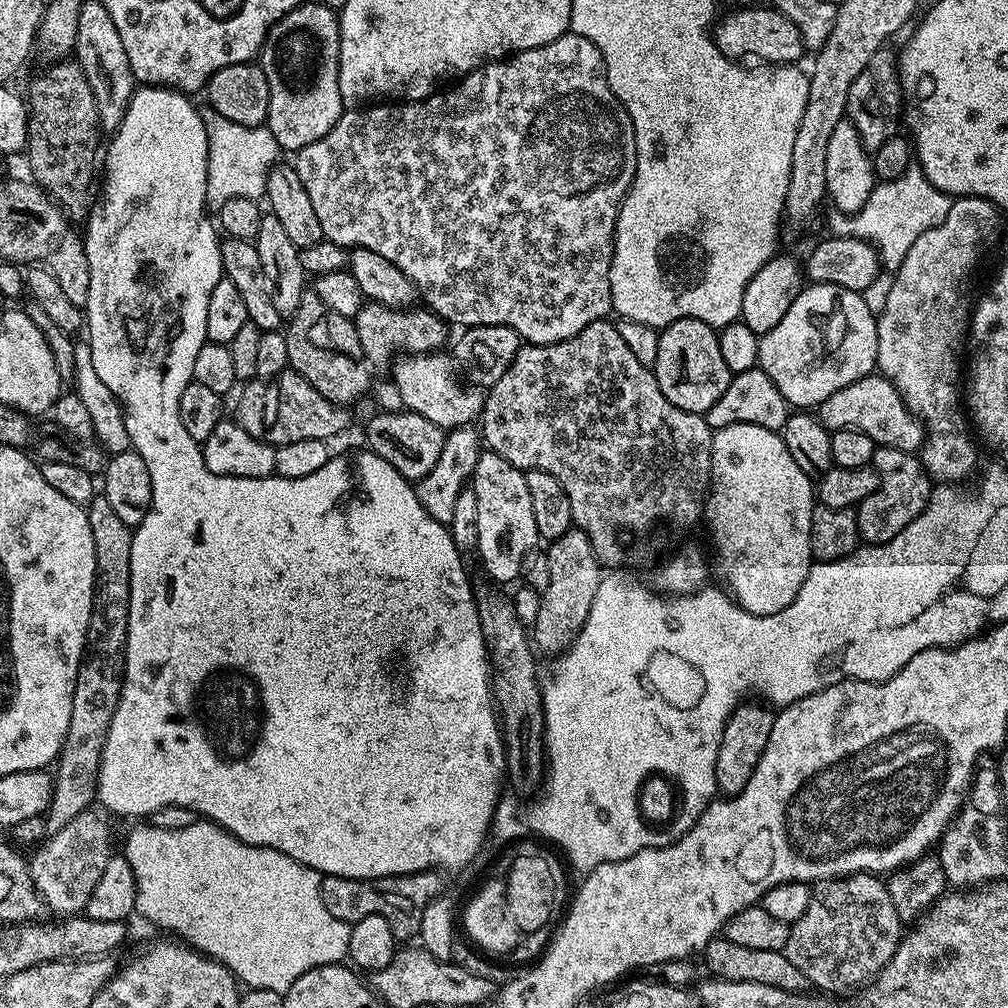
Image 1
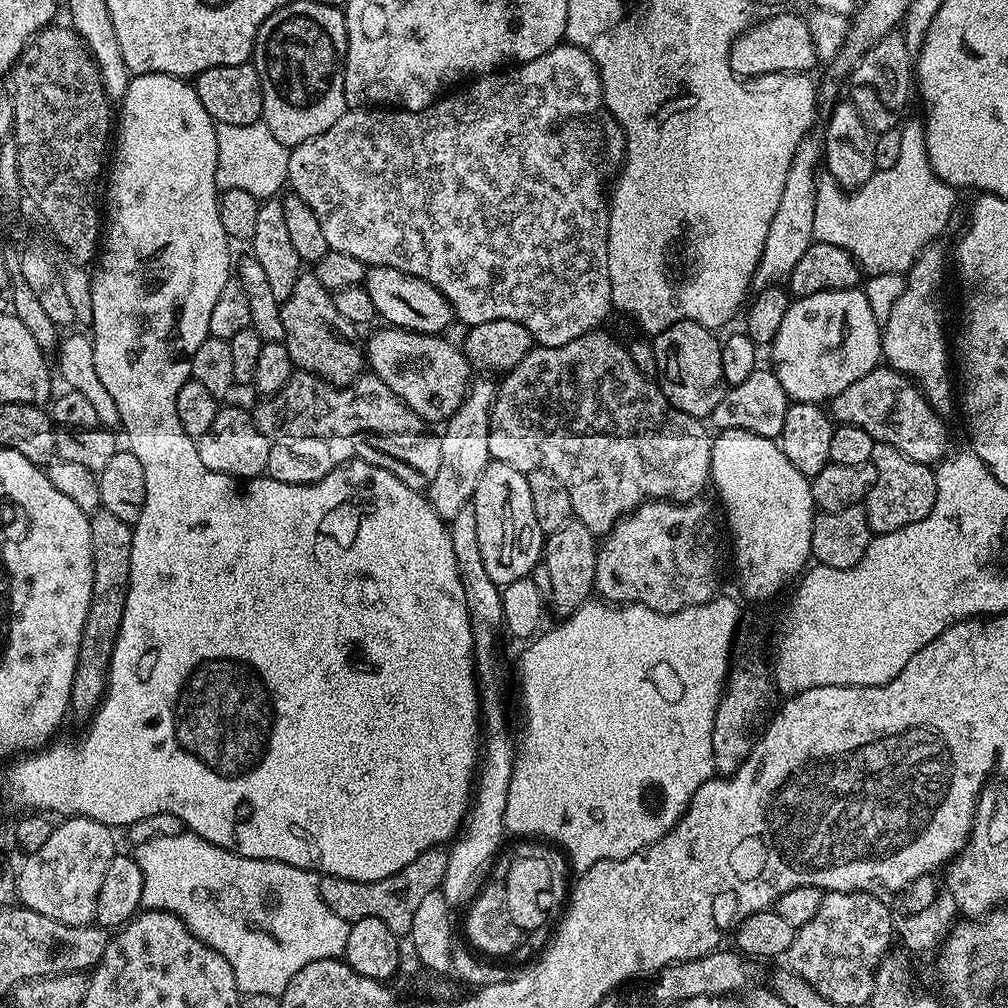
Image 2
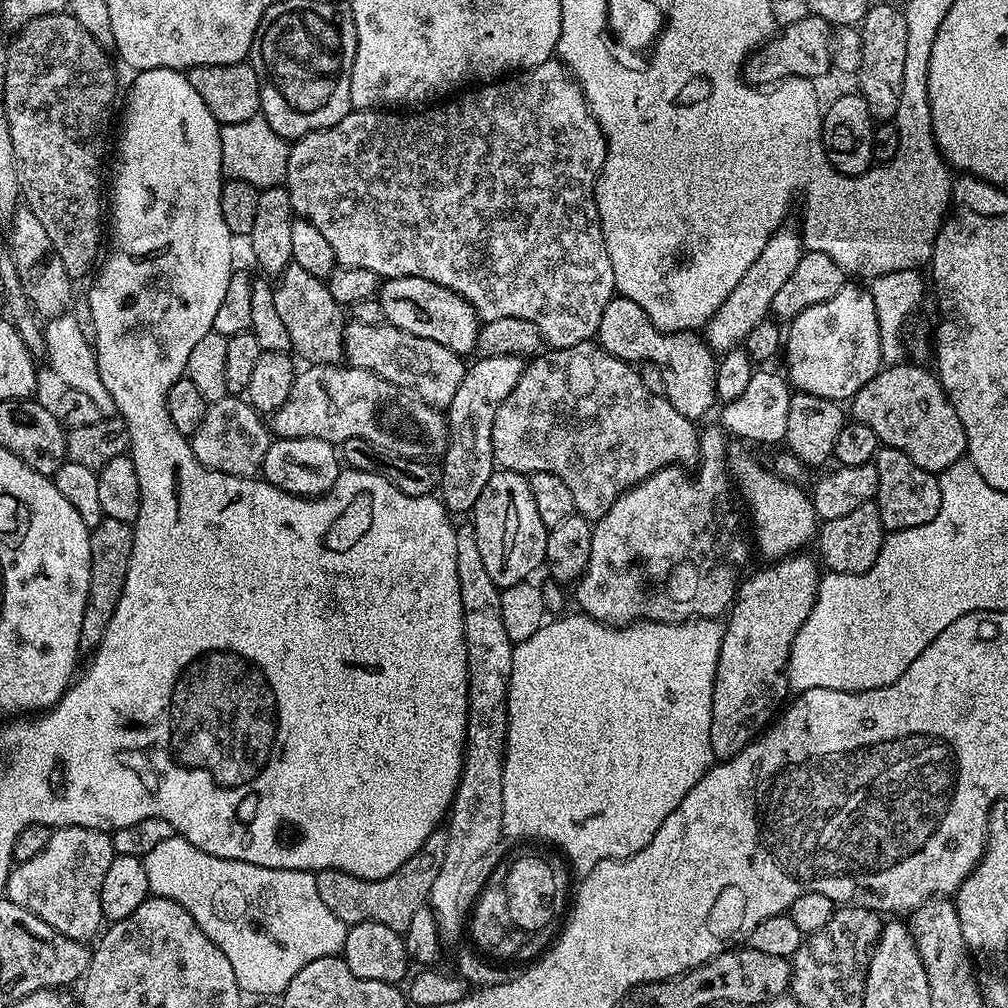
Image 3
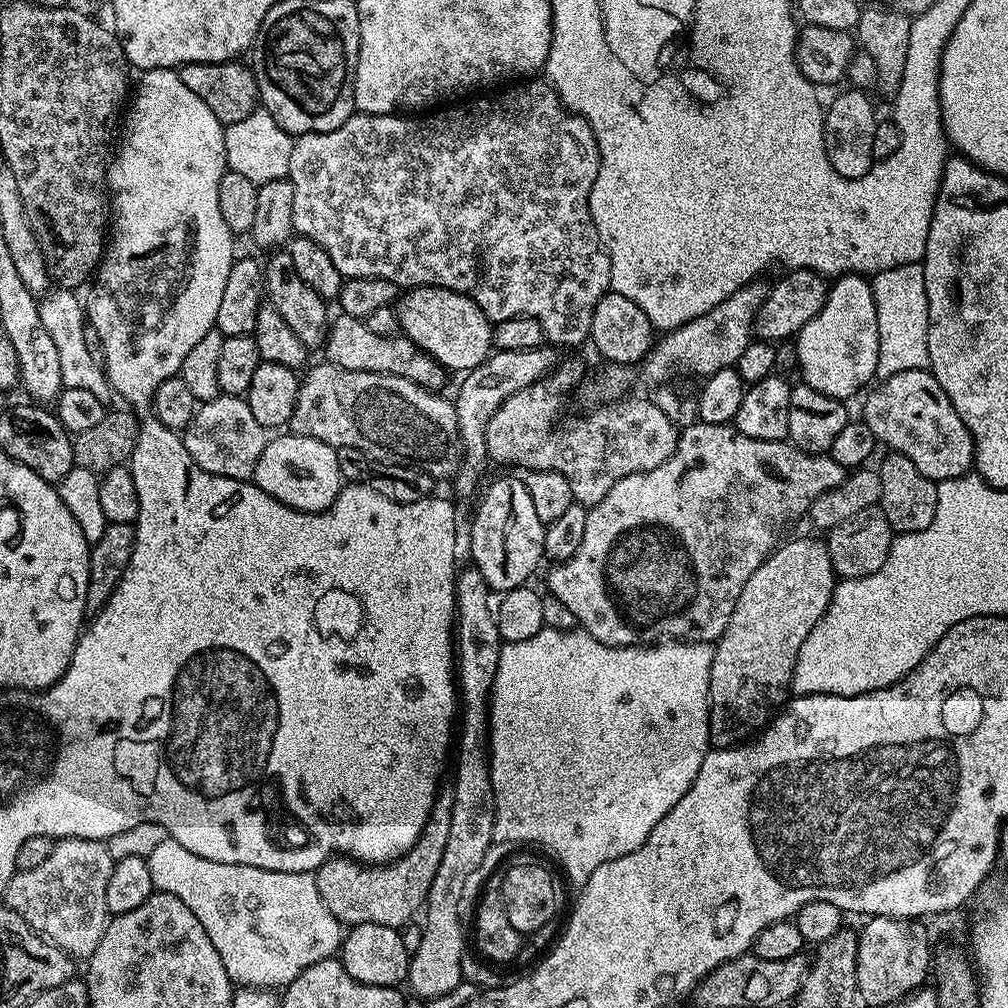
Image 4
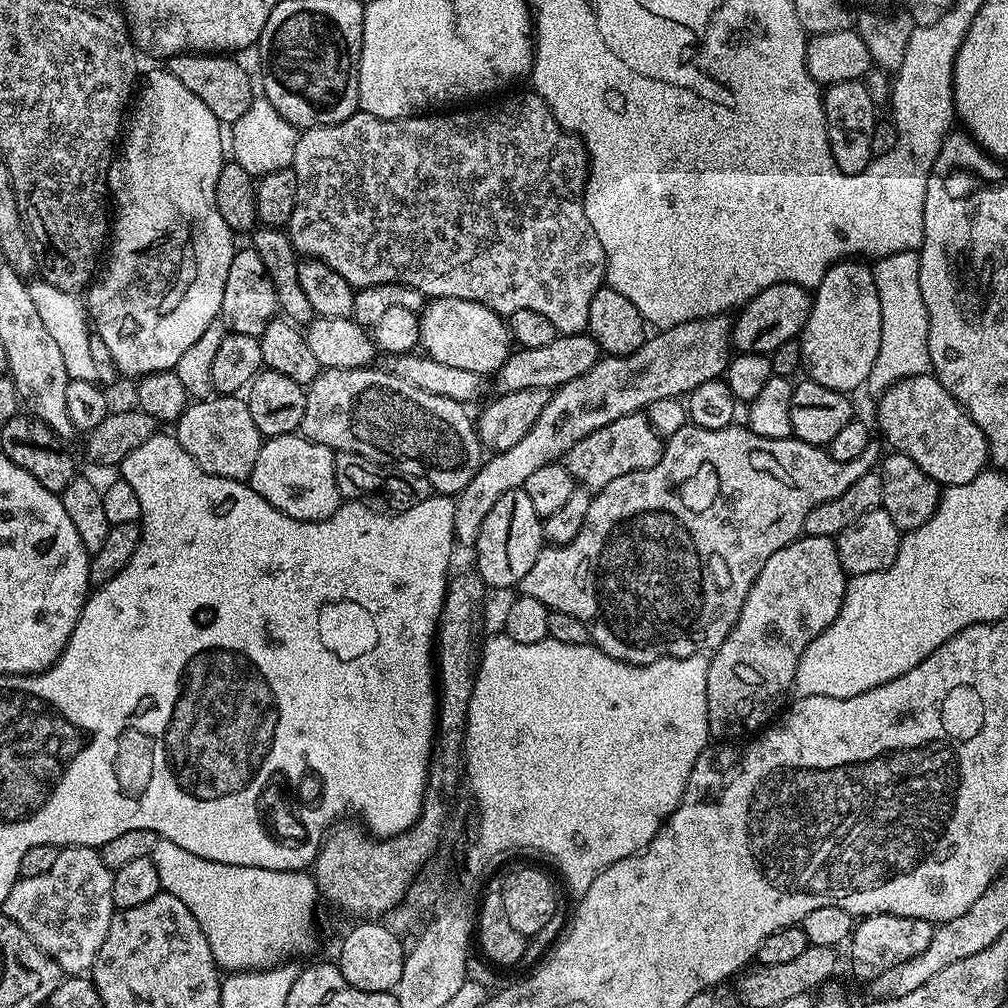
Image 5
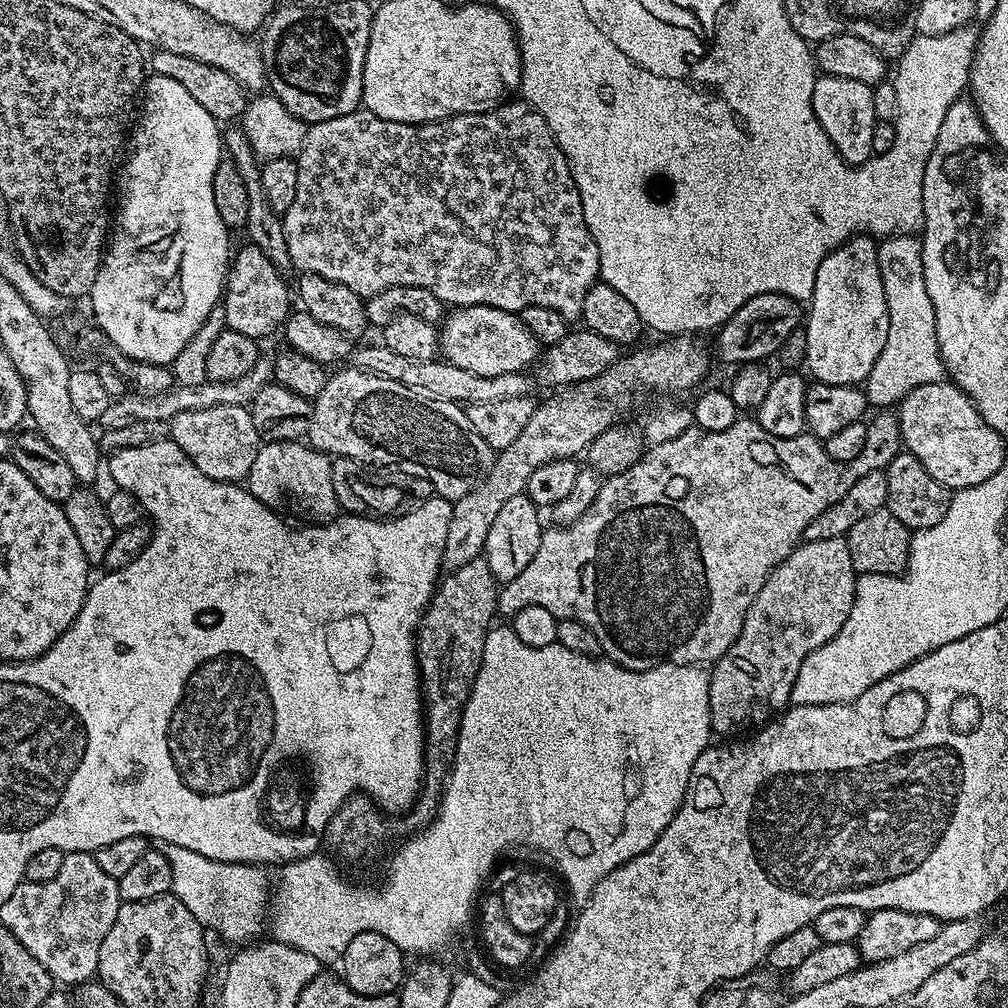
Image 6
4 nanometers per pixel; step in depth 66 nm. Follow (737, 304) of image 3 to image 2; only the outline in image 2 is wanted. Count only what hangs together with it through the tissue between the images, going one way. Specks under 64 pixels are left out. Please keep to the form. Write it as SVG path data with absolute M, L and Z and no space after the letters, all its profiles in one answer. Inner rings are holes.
M816 134L805 136L790 162L786 186L782 186L782 198L778 198L778 210L774 210L774 222L770 222L770 230L766 230L766 242L756 263L756 272L750 281L754 289L768 289L787 281L794 266L798 266L798 258L802 258L802 254L806 254L806 250L814 242L816 182L823 158L823 139Z

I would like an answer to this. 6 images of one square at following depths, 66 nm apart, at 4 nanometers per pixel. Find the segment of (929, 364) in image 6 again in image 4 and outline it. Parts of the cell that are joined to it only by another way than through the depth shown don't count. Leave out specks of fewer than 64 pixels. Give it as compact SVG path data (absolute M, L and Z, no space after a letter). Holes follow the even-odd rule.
M907 264L875 273L870 280L874 306L878 314L878 366L880 380L902 370L927 369L928 362L928 299L924 281L924 265Z

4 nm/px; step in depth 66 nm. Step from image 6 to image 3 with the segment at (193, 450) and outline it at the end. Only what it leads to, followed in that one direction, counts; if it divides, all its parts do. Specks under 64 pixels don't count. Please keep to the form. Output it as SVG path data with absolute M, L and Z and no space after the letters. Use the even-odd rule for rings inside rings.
M229 394L218 402L208 405L206 414L190 443L198 462L212 472L231 476L255 477L263 469L266 450L272 445L269 425L265 417L257 412L247 399Z

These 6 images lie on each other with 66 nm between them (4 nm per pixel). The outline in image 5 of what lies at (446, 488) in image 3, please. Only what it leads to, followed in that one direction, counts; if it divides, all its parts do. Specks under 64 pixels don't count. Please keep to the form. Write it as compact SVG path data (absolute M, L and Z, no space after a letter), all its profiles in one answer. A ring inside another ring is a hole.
M589 334L578 336L557 335L554 342L547 346L534 346L533 348L517 347L512 355L506 358L506 362L494 373L496 379L496 392L516 392L520 388L547 388L555 390L560 385L586 374L590 366L600 361L601 348L596 340Z

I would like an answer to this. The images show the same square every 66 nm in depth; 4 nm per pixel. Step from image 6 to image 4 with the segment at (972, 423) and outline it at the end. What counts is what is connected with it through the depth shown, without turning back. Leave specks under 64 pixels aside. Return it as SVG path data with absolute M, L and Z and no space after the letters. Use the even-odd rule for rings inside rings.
M902 370L880 380L868 394L862 419L874 430L877 441L883 447L885 444L885 449L910 458L926 478L937 482L966 476L973 471L976 446L970 430L966 430L966 422L958 418L958 410L954 410L950 398L946 398L946 390L938 386L931 371Z

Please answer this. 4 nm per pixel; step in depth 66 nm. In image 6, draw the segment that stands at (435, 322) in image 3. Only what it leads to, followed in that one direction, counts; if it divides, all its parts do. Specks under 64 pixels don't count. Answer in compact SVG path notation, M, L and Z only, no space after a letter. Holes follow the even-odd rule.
M485 304L469 308L453 307L443 317L438 331L443 359L454 366L462 366L462 370L471 370L483 376L524 372L531 364L533 367L537 363L542 352L541 344L534 338L534 334L530 334L530 330L526 330L517 313Z

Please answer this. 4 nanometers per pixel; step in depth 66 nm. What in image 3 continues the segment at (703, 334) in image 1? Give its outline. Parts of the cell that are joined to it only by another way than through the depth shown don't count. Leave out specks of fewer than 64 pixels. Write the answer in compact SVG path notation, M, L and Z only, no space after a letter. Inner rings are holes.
M618 294L612 298L602 312L596 340L601 348L606 350L607 353L613 354L619 360L631 364L641 361L656 363L658 370L662 372L662 385L665 387L663 396L668 399L670 406L674 406L674 410L678 410L678 414L682 414L688 420L699 421L699 416L704 416L712 407L714 407L713 409L717 407L716 369L718 360L714 353L708 349L708 344L704 341L703 335L692 330L687 332L660 332L653 327L648 315L642 310L642 306Z

